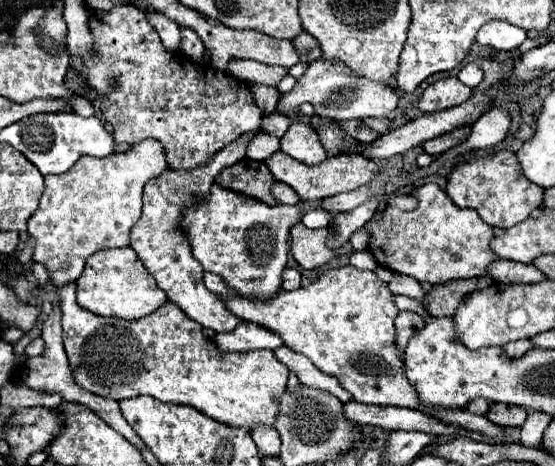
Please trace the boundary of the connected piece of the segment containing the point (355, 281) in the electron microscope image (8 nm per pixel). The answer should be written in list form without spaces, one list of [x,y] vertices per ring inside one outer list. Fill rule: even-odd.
[[[343,266],[327,270],[313,284],[297,288],[293,292],[281,290],[267,302],[253,302],[243,296],[231,296],[223,300],[227,310],[247,322],[261,324],[275,332],[283,344],[299,354],[305,354],[321,372],[335,376],[341,386],[361,404],[377,406],[403,406],[439,418],[451,426],[483,434],[487,438],[503,438],[501,426],[495,426],[487,416],[475,416],[469,410],[431,410],[431,406],[419,406],[415,386],[407,382],[405,362],[395,346],[395,318],[399,308],[393,302],[393,294],[373,270],[359,270],[355,266]]]

